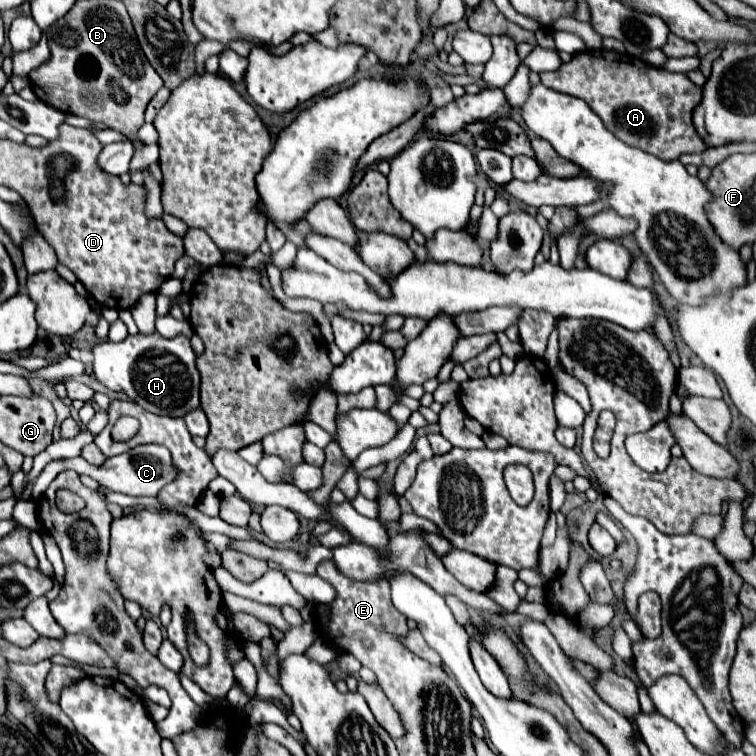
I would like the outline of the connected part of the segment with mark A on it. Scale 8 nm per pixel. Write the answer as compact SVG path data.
M599 49L577 53L557 71L541 73L541 83L583 99L617 139L659 159L673 161L685 153L707 149L691 121L695 107L703 99L703 89L689 81L685 73L671 73L625 53Z

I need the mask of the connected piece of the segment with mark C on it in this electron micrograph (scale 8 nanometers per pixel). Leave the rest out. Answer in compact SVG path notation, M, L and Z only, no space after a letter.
M139 445L135 449L131 449L129 453L117 455L107 459L103 465L95 467L95 465L87 465L87 461L83 461L83 457L73 457L73 459L55 459L51 463L45 465L45 469L41 471L39 479L33 485L33 493L31 499L37 501L45 489L49 487L49 483L61 473L61 471L75 471L79 475L89 475L93 477L101 487L105 487L107 491L117 491L117 493L125 493L125 495L147 495L147 497L155 497L167 483L171 483L175 479L175 467L171 465L171 453L167 453L167 449L163 449L161 445Z

